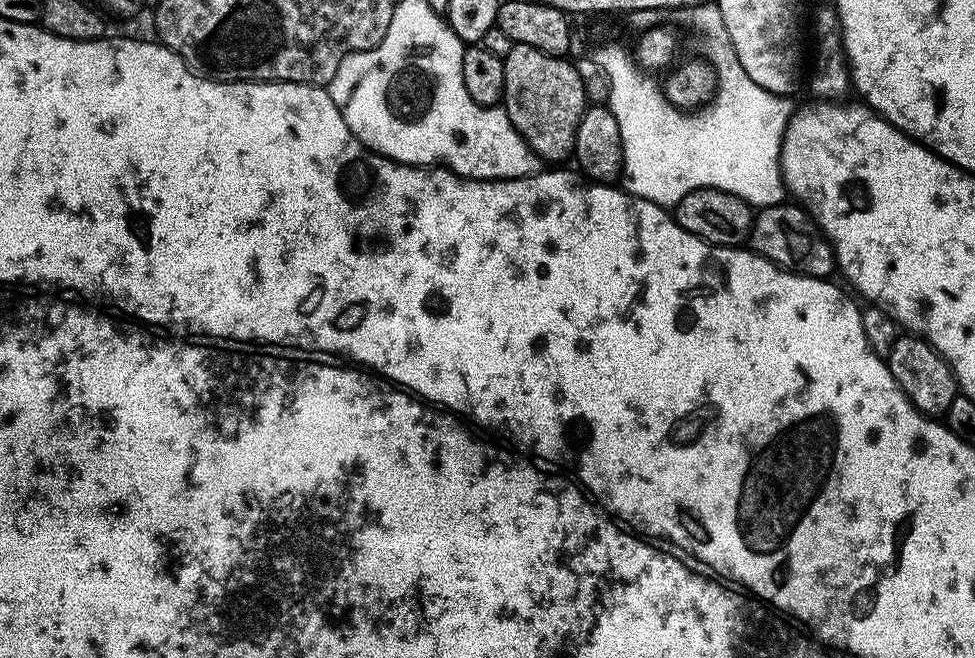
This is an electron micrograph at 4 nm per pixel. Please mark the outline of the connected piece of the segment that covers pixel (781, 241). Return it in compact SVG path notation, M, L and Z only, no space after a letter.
M781 202L768 208L760 208L755 213L750 227L750 240L751 238L751 251L758 256L765 256L770 263L778 265L779 268L817 278L831 277L831 272L834 272L831 245L822 243L811 217L795 203Z

